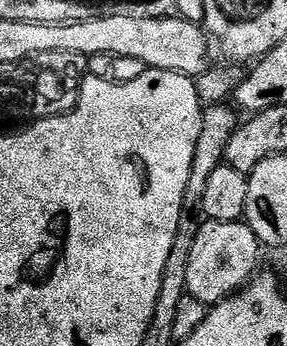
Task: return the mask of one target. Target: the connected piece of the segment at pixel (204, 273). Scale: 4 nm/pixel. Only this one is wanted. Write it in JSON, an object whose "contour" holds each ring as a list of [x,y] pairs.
{"contour":[[[205,220],[198,231],[198,239],[194,239],[190,263],[186,267],[187,296],[211,307],[241,292],[257,272],[255,269],[260,261],[260,252],[260,242],[257,241],[252,228],[243,220]]]}

